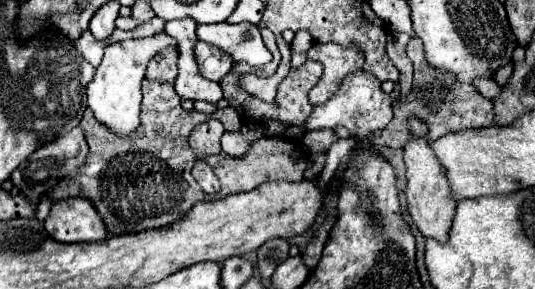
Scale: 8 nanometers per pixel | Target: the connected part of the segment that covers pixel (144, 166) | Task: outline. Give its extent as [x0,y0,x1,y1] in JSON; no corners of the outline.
[43,80,209,236]

